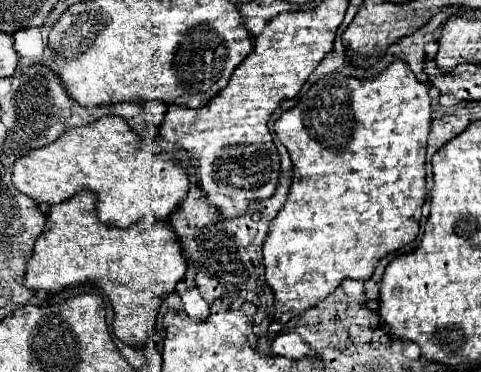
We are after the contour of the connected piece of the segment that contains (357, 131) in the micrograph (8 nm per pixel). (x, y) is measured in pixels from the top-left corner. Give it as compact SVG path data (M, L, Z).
M394 60L384 72L378 76L372 76L368 80L358 80L352 76L344 76L340 72L324 74L302 98L300 102L286 110L274 124L278 140L286 146L292 158L294 174L292 174L292 186L288 192L288 198L282 206L282 210L276 214L276 218L270 222L270 232L264 242L264 268L266 268L266 284L274 292L274 306L276 306L276 320L280 324L286 324L290 318L306 312L320 300L324 300L330 292L334 292L344 278L352 280L368 280L376 268L376 264L390 252L400 250L402 246L410 244L420 230L420 218L422 218L422 206L426 202L426 142L430 134L430 122L432 122L432 100L428 94L428 86L422 84L410 66L404 60Z

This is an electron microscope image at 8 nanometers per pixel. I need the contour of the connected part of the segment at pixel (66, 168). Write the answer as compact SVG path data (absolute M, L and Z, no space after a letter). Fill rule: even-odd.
M102 116L92 124L70 128L58 138L58 142L52 142L18 158L12 166L12 182L20 192L30 196L38 204L46 202L50 206L60 204L62 200L68 200L76 192L88 188L98 196L98 220L102 220L106 226L116 228L128 228L148 214L154 214L156 218L168 218L182 204L190 186L186 170L176 160L154 154L152 150L144 150L144 140L140 140L140 136L132 132L126 120L120 116Z

